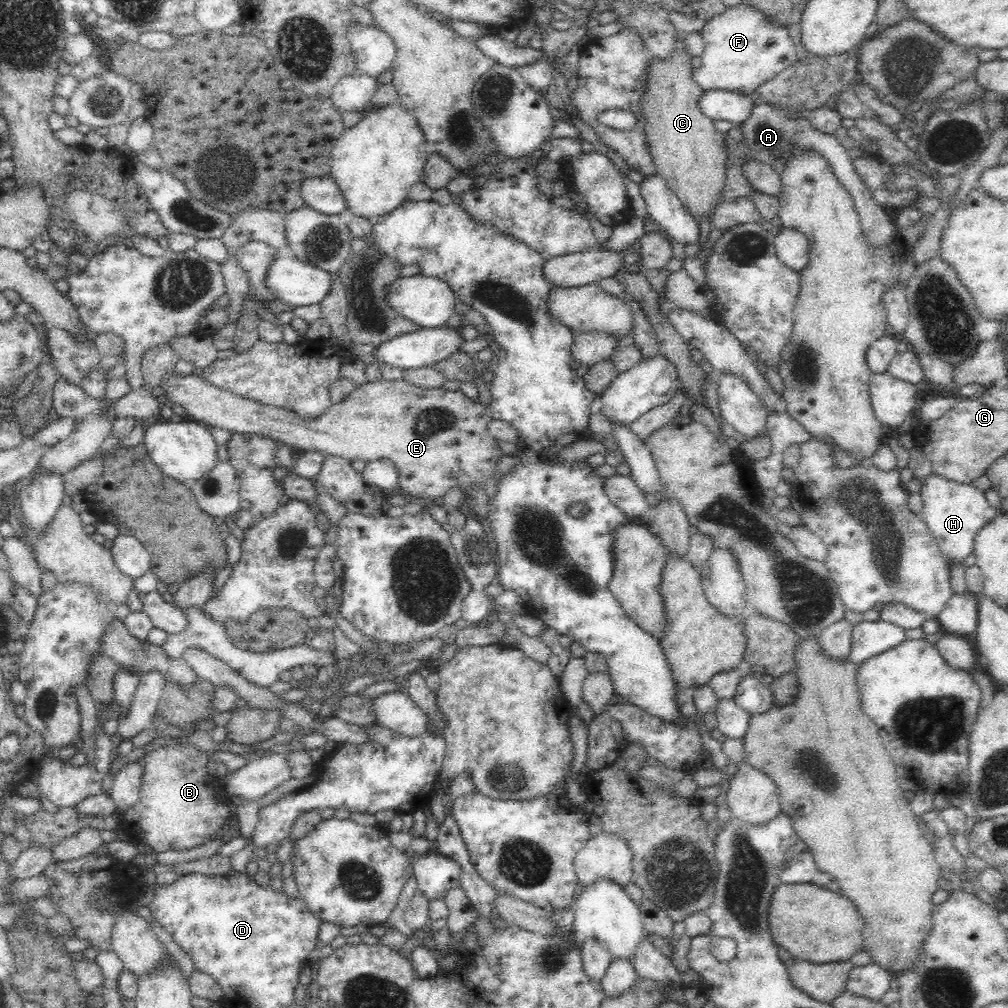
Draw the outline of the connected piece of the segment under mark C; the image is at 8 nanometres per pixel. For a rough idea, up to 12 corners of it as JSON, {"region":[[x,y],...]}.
{"region":[[682,41],[651,58],[653,164],[699,226],[724,200],[725,135]]}

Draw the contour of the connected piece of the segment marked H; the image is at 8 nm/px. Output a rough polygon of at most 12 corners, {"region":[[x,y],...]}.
{"region":[[934,473],[921,518],[949,562],[1000,513],[985,492]]}

